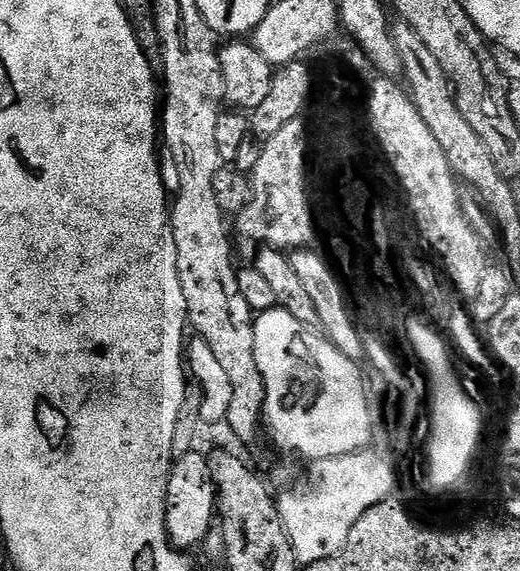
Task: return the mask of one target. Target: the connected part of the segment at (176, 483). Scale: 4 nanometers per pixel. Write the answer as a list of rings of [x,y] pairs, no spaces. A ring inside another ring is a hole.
[[[192,448],[174,459],[170,480],[167,482],[167,536],[171,540],[171,545],[180,552],[190,551],[190,546],[195,546],[198,542],[200,545],[206,539],[217,514],[217,495],[215,483],[211,479],[210,459],[208,455],[197,451],[198,449]]]

